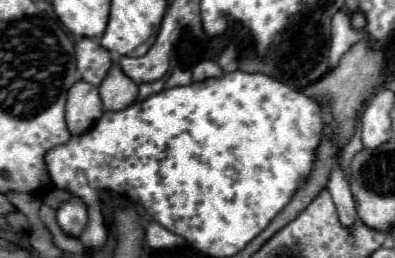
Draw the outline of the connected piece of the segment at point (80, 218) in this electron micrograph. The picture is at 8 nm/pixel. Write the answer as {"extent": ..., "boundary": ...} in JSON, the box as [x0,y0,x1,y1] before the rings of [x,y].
{"extent":[56,197,88,237],"boundary":[[[70,197],[56,213],[60,229],[70,237],[80,237],[88,225],[88,207],[80,197]]]}

